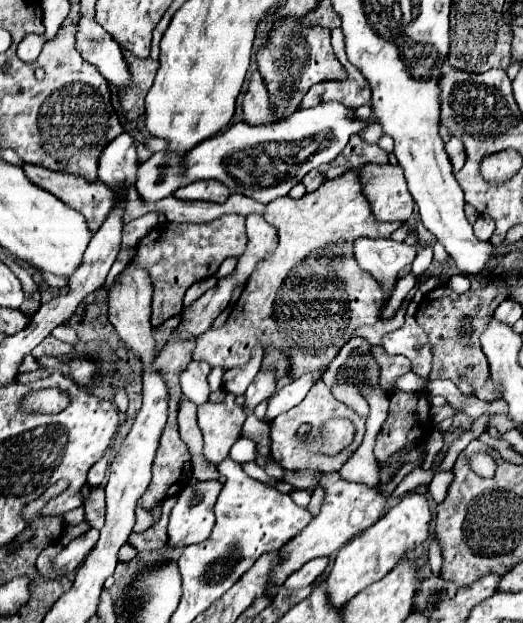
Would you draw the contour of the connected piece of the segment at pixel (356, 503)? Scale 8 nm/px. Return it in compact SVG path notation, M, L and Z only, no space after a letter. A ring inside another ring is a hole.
M337 472L323 474L319 486L325 490L325 502L321 506L321 512L313 518L313 522L309 522L305 530L301 530L301 534L297 534L281 548L281 562L273 568L269 586L281 586L295 570L299 570L305 562L317 556L331 556L335 550L339 550L351 538L359 536L363 530L373 526L385 514L385 498L379 494L377 488L347 482Z

